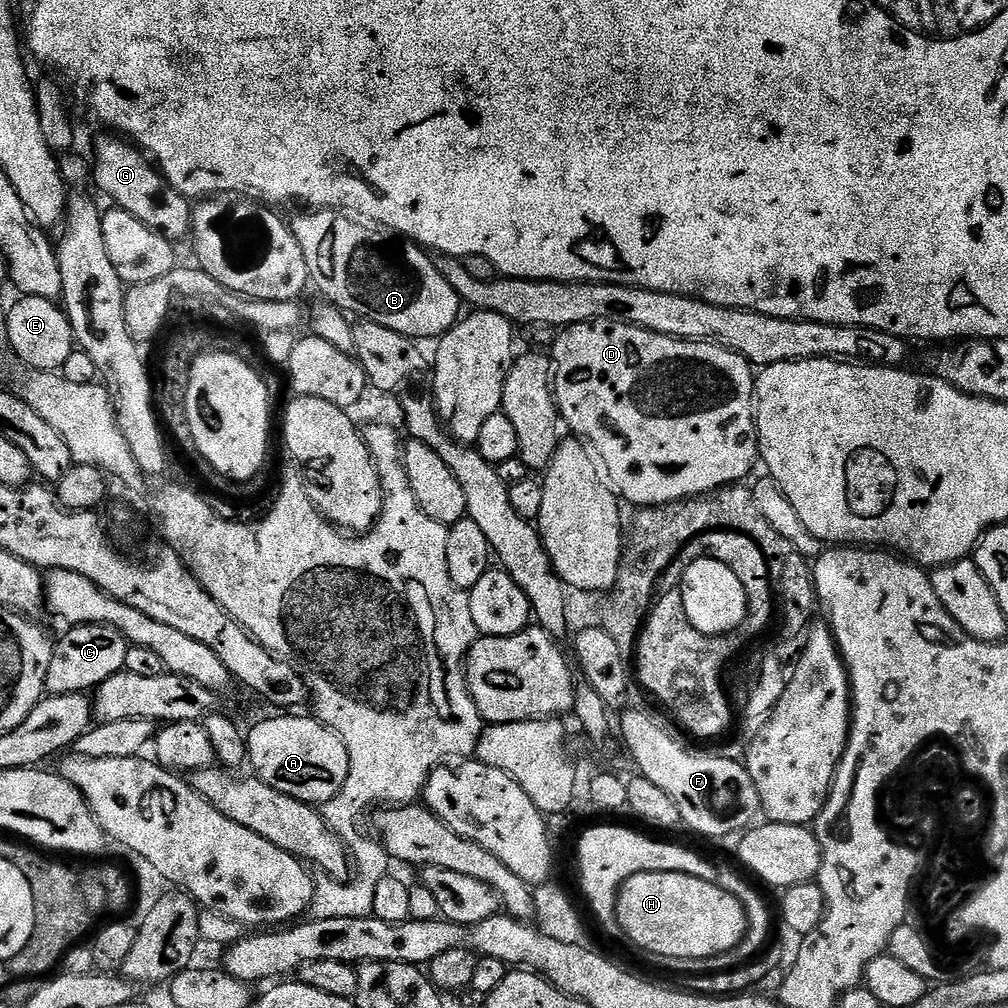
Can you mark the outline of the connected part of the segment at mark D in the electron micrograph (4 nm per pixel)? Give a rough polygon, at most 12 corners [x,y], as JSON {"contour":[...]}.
{"contour":[[613,320],[563,329],[561,421],[621,501],[758,464],[746,358]]}

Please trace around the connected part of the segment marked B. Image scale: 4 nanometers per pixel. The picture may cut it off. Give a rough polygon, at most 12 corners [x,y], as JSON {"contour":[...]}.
{"contour":[[335,210],[290,220],[311,283],[415,342],[462,301],[420,245]]}

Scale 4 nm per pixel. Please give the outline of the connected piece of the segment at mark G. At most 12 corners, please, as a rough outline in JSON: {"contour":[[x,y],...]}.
{"contour":[[96,140],[94,184],[173,242],[194,208],[137,145]]}

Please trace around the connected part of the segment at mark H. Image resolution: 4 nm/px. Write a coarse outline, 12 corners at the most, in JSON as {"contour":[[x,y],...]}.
{"contour":[[634,874],[616,923],[656,958],[710,959],[748,929],[741,897]]}

